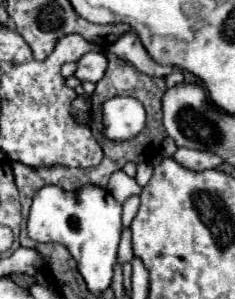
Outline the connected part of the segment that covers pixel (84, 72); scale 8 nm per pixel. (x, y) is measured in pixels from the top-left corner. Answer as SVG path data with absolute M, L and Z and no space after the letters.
M86 53L80 61L78 61L78 67L76 67L76 73L74 77L78 77L80 83L84 81L100 81L104 77L104 71L106 71L106 57L102 53Z

